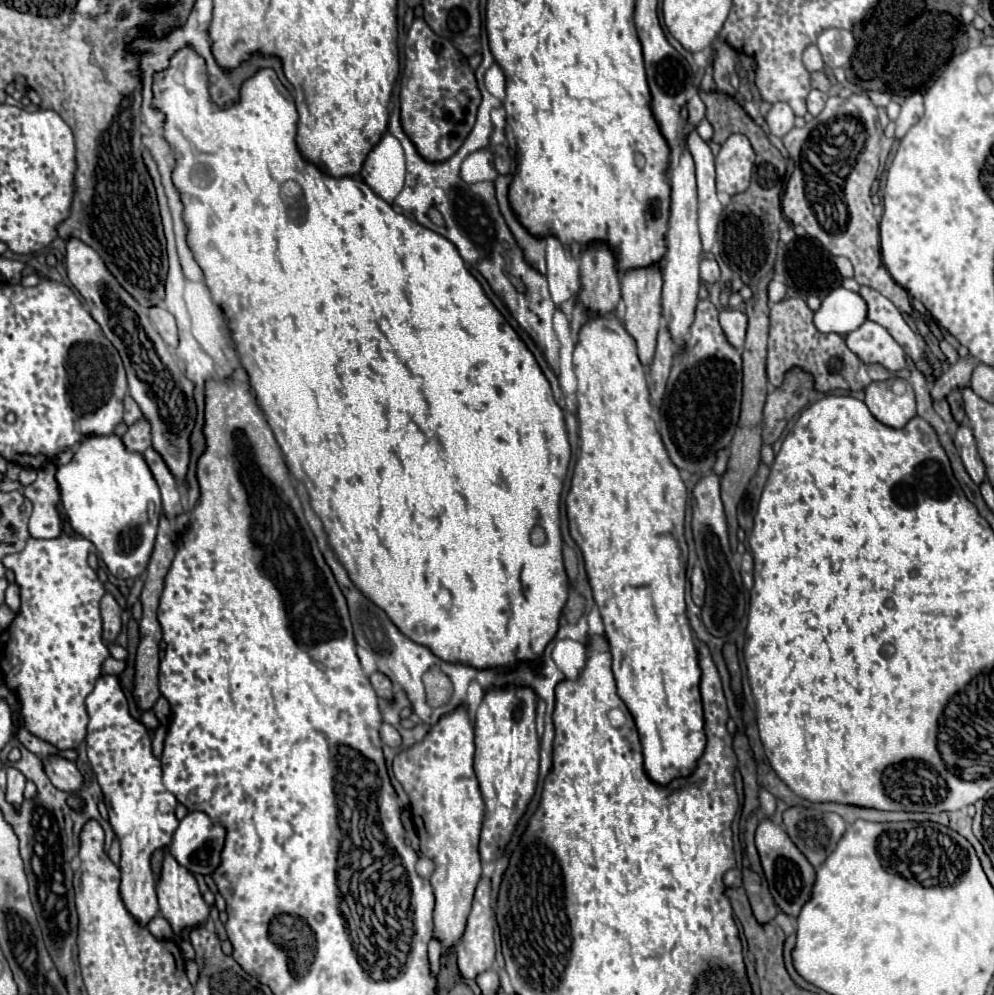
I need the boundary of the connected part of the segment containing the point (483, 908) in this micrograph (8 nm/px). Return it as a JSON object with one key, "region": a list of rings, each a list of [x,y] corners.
{"region":[[[481,879],[475,891],[473,909],[469,913],[467,929],[463,939],[455,947],[459,971],[465,979],[475,979],[495,963],[495,941],[493,941],[493,909],[491,909],[491,883]]]}

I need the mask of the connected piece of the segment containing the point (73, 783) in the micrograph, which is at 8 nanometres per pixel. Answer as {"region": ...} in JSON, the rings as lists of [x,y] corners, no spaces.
{"region":[[[49,757],[45,761],[45,773],[49,775],[51,783],[65,793],[77,793],[79,785],[83,785],[83,775],[75,767],[75,763],[61,757]]]}

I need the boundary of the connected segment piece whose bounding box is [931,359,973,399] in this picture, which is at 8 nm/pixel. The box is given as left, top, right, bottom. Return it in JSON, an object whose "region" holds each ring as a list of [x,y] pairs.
{"region":[[[959,359],[959,361],[957,361],[955,365],[951,365],[951,367],[939,377],[939,381],[933,385],[933,389],[931,389],[933,399],[943,399],[943,397],[945,397],[947,393],[951,393],[953,389],[969,385],[971,371],[973,371],[973,365],[967,363],[965,359]]]}

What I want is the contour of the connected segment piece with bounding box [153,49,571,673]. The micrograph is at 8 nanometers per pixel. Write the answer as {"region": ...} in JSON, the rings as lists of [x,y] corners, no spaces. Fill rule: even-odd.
{"region":[[[181,49],[171,59],[171,67],[155,77],[153,85],[153,103],[167,115],[165,139],[177,155],[173,183],[179,187],[185,205],[183,219],[189,227],[189,245],[205,273],[213,301],[225,315],[223,319],[219,312],[221,325],[217,333],[227,337],[227,345],[230,340],[235,341],[257,403],[275,433],[289,471],[305,485],[311,507],[329,535],[333,553],[345,565],[353,585],[367,599],[375,601],[411,641],[431,645],[431,653],[443,657],[443,661],[463,661],[463,665],[475,665],[475,669],[503,669],[505,673],[513,671],[519,663],[535,661],[555,637],[569,593],[561,555],[559,501],[571,447],[563,411],[551,395],[549,381],[515,329],[487,299],[481,283],[467,271],[453,243],[413,219],[395,213],[361,179],[333,179],[299,155],[295,147],[295,103],[275,71],[263,69],[245,81],[241,101],[227,111],[217,109],[209,101],[207,85],[205,61],[193,49]],[[537,525],[545,531],[543,545],[531,543],[531,531]]]}

